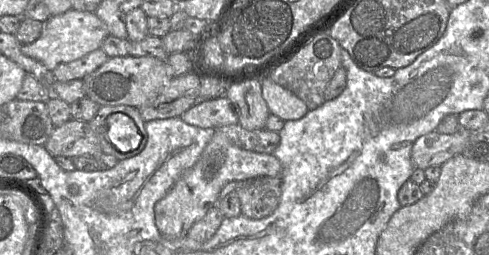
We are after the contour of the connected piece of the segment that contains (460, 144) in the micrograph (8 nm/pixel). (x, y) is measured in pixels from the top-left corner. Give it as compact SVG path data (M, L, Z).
M460 129L453 134L432 131L419 137L413 144L411 159L414 168L425 170L433 165L442 165L457 154L461 154L473 131Z

